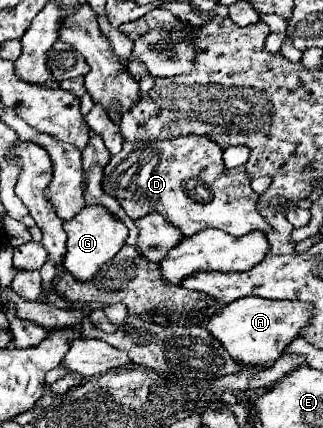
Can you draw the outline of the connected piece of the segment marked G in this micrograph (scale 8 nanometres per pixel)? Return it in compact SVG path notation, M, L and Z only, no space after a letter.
M85 206L75 218L63 222L63 228L67 232L67 254L63 258L63 268L79 282L89 282L99 272L99 268L109 262L125 244L127 228L119 220L113 220L109 212L97 206Z

